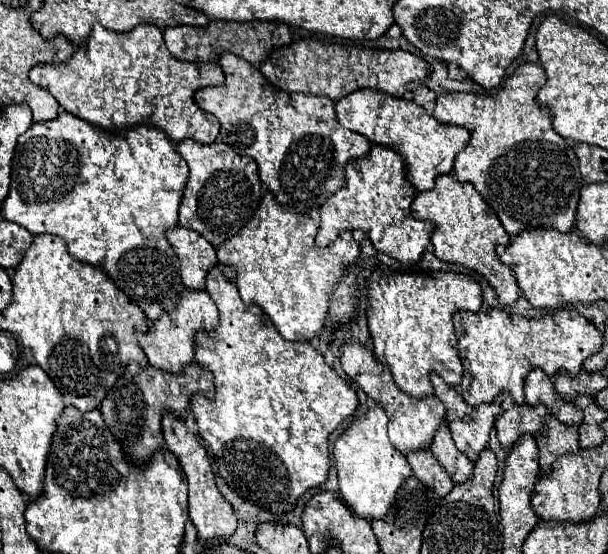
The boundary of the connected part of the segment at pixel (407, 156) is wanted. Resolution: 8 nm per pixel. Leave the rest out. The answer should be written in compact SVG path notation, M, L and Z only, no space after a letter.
M360 89L346 95L336 103L336 115L340 125L368 137L374 145L386 145L402 155L404 177L416 191L432 189L438 175L452 173L456 155L466 147L470 133L458 125L442 125L428 115L414 101L396 99L380 91Z

